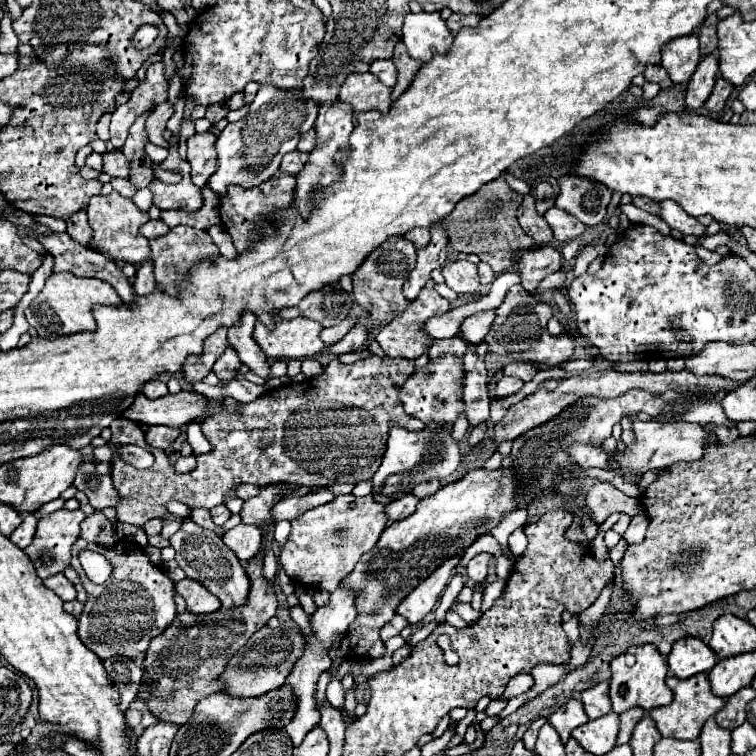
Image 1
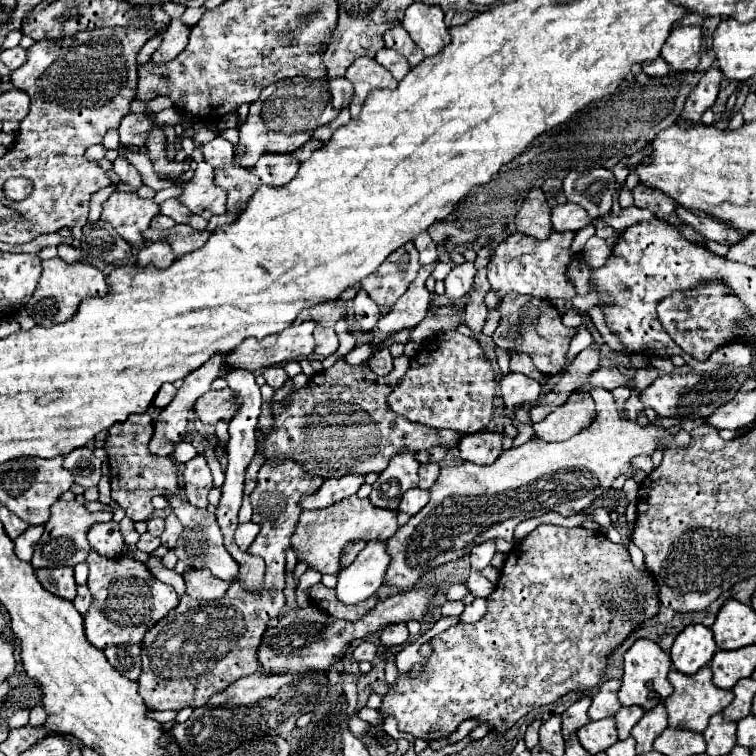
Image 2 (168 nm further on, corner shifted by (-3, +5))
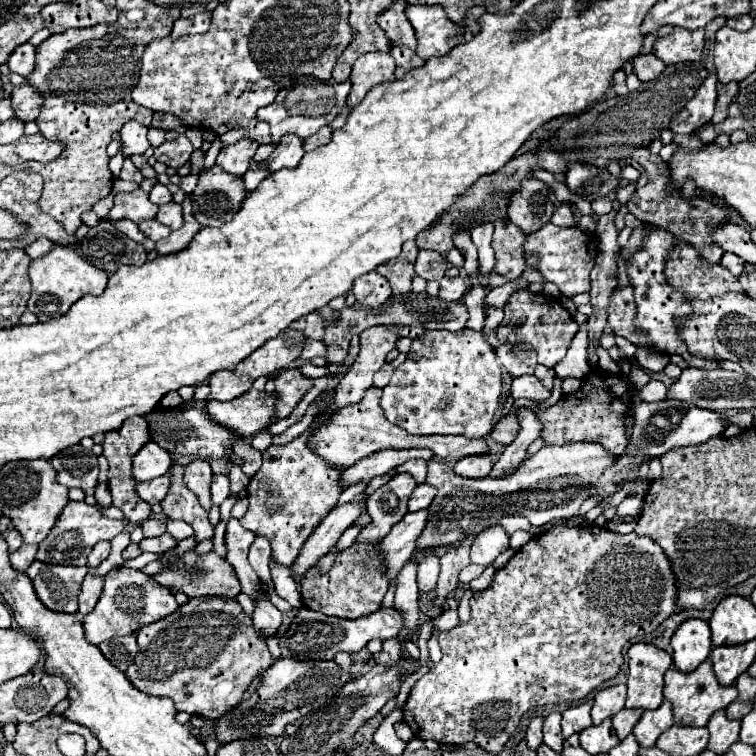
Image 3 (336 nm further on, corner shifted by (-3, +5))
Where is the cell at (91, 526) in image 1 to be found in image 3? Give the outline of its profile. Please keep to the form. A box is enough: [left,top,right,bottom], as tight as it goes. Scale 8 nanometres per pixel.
[87,542,111,568]

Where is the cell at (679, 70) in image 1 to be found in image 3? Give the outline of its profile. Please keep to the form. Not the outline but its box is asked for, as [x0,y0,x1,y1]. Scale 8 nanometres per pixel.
[653,28,705,64]

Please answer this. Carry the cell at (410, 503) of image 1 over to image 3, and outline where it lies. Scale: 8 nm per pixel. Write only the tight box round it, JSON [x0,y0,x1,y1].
[409,484,435,510]

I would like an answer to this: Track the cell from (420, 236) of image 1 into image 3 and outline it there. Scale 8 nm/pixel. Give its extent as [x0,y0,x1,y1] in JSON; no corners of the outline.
[415,250,447,280]

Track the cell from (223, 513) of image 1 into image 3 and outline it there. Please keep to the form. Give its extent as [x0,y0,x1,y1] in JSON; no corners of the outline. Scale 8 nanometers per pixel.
[211,476,229,506]

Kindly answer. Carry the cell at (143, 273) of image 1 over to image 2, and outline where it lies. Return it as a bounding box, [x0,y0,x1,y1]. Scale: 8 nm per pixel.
[137,242,175,268]

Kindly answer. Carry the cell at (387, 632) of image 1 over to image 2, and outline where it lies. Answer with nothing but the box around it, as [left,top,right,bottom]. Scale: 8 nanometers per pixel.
[381,622,409,646]

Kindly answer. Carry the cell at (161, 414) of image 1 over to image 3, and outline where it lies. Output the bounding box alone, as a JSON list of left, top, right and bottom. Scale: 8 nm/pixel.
[207,388,277,436]

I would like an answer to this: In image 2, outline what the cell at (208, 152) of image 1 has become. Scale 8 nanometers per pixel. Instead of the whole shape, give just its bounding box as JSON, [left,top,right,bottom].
[197,136,233,168]

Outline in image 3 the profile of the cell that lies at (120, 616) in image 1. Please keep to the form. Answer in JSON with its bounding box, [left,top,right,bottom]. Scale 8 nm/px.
[83,568,179,644]

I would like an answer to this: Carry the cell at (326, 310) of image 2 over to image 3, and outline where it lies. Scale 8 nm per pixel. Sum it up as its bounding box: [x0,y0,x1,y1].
[291,312,323,340]

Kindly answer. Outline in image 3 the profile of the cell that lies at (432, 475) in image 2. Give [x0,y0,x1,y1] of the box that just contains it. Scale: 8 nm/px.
[397,460,427,484]

